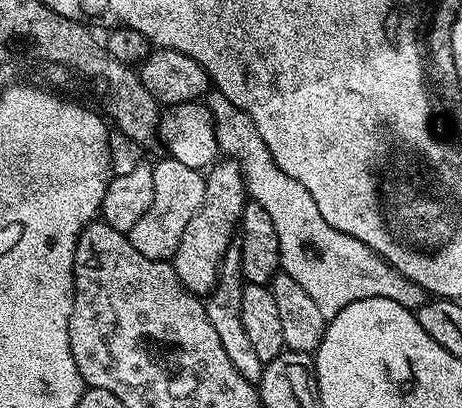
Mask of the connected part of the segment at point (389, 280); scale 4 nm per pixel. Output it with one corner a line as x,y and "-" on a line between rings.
215,91
207,94
206,104
216,121
216,138
221,154
227,155
240,166
247,196
262,203
274,222
274,229
278,231
281,270
306,290
306,295
314,299
324,318
338,315
342,307
358,299
371,297
394,299
394,303
402,303
402,307
413,311
424,304
426,294
422,287
405,279
374,250
366,247
366,243
340,233
323,217
310,191
306,191
298,179
288,175
274,161
274,155
270,155
262,135
258,135
246,111
236,109
234,103
226,99
226,95

